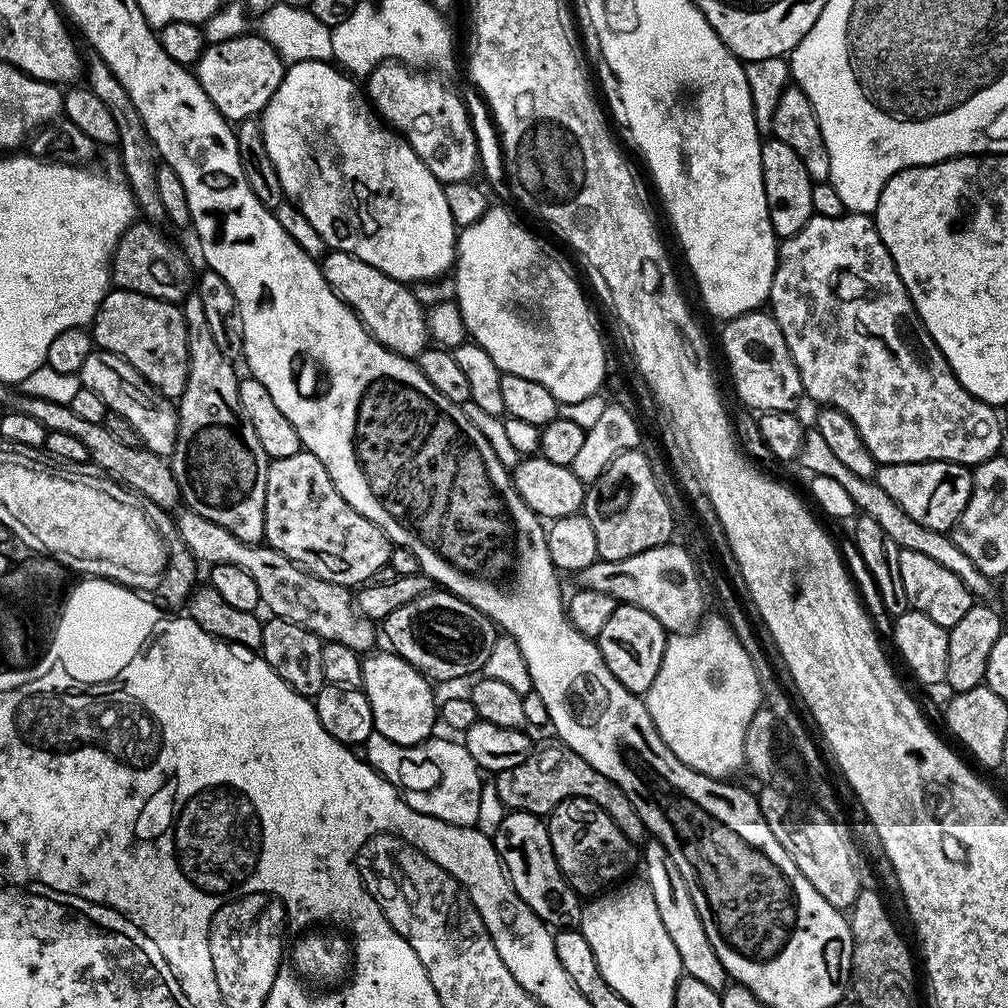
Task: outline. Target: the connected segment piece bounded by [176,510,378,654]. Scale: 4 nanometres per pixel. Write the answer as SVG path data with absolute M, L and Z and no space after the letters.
M184 510L181 513L176 520L176 528L180 531L179 543L187 546L201 565L229 564L246 570L258 586L261 605L265 609L268 607L272 616L294 622L325 642L342 642L342 646L350 646L350 650L361 654L371 653L377 647L377 625L360 613L353 593L345 585L326 582L310 574L290 558L278 554L278 550L242 542L234 538L230 530L202 518L196 512Z

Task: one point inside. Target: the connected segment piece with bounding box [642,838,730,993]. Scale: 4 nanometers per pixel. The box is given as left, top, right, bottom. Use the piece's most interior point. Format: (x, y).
(697, 959)

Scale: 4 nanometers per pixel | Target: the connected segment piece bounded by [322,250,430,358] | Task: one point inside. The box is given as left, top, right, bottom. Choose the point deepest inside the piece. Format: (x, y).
(391, 313)

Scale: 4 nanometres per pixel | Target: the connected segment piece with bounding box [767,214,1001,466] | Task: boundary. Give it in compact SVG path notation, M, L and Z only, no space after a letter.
M815 214L798 230L798 234L787 237L779 245L776 254L776 273L774 282L768 286L767 303L770 305L772 317L782 330L782 338L786 338L786 346L790 350L790 358L794 358L794 366L798 370L798 378L802 378L804 396L817 400L817 405L837 408L854 422L858 434L862 434L862 442L866 442L866 450L881 464L913 464L914 462L930 462L945 460L955 464L975 466L986 462L991 456L997 455L1000 448L1000 420L996 417L997 409L991 404L982 402L958 382L952 368L946 362L942 350L930 338L902 278L898 274L896 264L890 258L886 246L876 229L876 221L868 214L845 214L838 218L822 218Z

